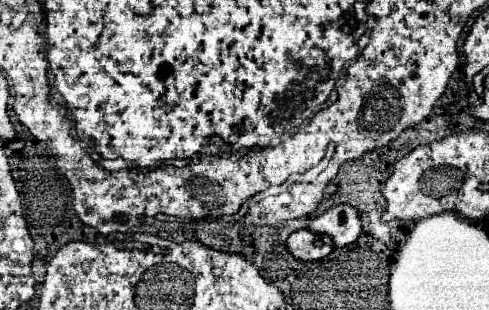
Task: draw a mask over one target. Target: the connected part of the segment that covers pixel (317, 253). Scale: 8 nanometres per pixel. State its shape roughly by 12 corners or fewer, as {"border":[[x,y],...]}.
{"border":[[310,229],[292,233],[286,241],[290,253],[302,261],[326,257],[334,243],[326,237],[322,247],[314,245]]}

